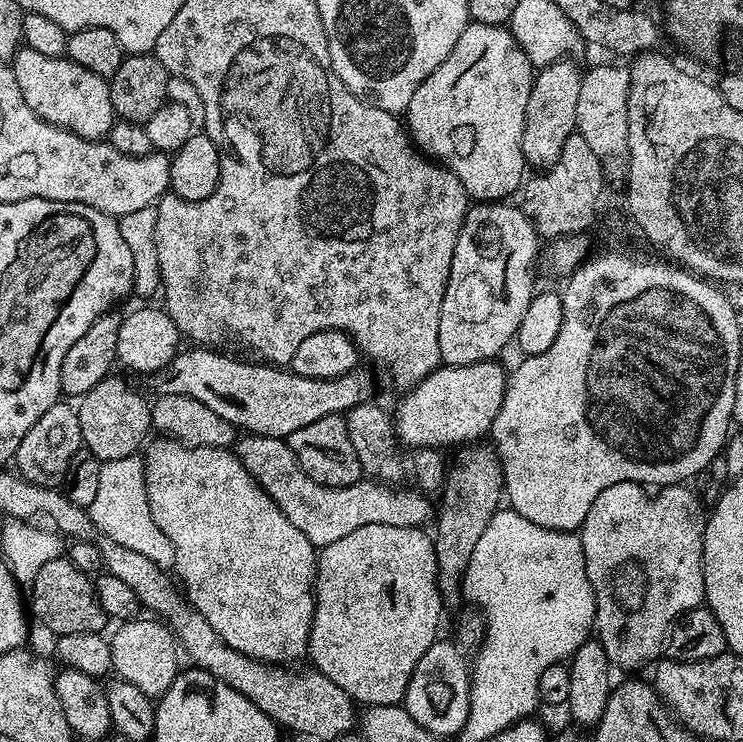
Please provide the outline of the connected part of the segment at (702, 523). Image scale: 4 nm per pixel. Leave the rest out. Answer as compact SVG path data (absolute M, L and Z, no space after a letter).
M618 482L618 486L606 486L598 498L594 498L594 506L590 506L590 514L586 514L584 524L578 530L582 550L584 551L584 561L586 562L586 574L592 583L592 589L596 595L596 622L594 625L595 635L604 648L604 653L609 665L620 668L640 668L643 664L651 665L661 659L666 648L668 630L675 624L677 618L683 612L689 612L701 607L705 603L704 598L704 531L708 525L706 519L706 508L700 505L701 497L688 489L683 483L670 484L661 487L651 496L649 489L643 484L634 482Z

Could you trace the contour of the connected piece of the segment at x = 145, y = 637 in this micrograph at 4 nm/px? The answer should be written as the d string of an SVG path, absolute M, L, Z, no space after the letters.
M137 618L126 620L119 625L116 633L111 633L112 672L130 686L138 686L142 694L159 698L170 690L174 678L181 671L181 653L178 651L178 641L172 635L171 628L156 618Z

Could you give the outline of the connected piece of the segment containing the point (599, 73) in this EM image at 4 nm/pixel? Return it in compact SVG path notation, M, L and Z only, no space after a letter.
M596 66L581 77L575 115L577 132L603 160L623 159L628 152L629 74L625 67Z

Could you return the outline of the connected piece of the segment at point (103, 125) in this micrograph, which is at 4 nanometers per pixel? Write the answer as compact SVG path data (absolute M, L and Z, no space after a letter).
M27 46L16 51L10 67L18 82L18 90L22 90L22 98L26 98L26 106L30 106L38 118L87 140L107 137L114 123L114 113L105 77L67 58L46 58L46 54L38 54L38 50L30 50Z

